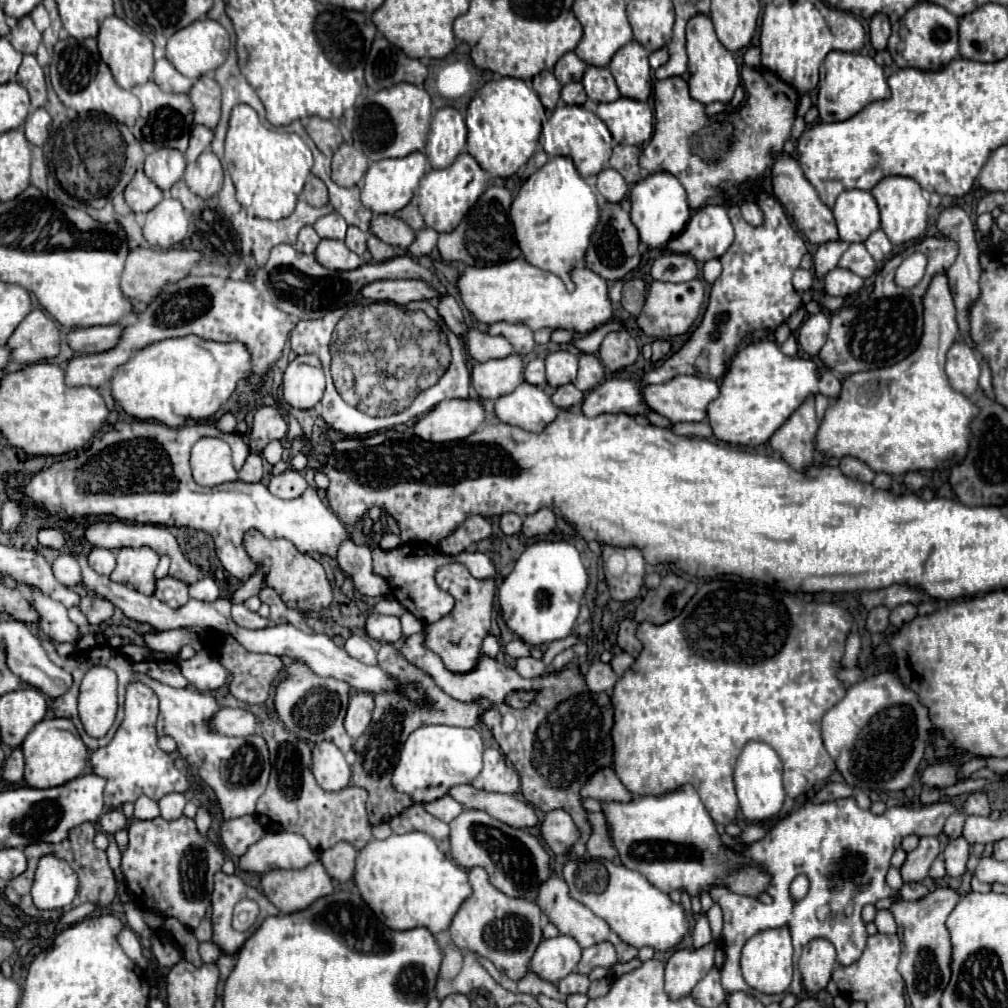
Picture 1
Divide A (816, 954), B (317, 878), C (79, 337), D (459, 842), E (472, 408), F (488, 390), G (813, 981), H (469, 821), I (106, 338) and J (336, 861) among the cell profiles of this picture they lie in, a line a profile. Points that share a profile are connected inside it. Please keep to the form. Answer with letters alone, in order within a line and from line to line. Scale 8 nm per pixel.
A G
B
C I
D H
E
F
J

